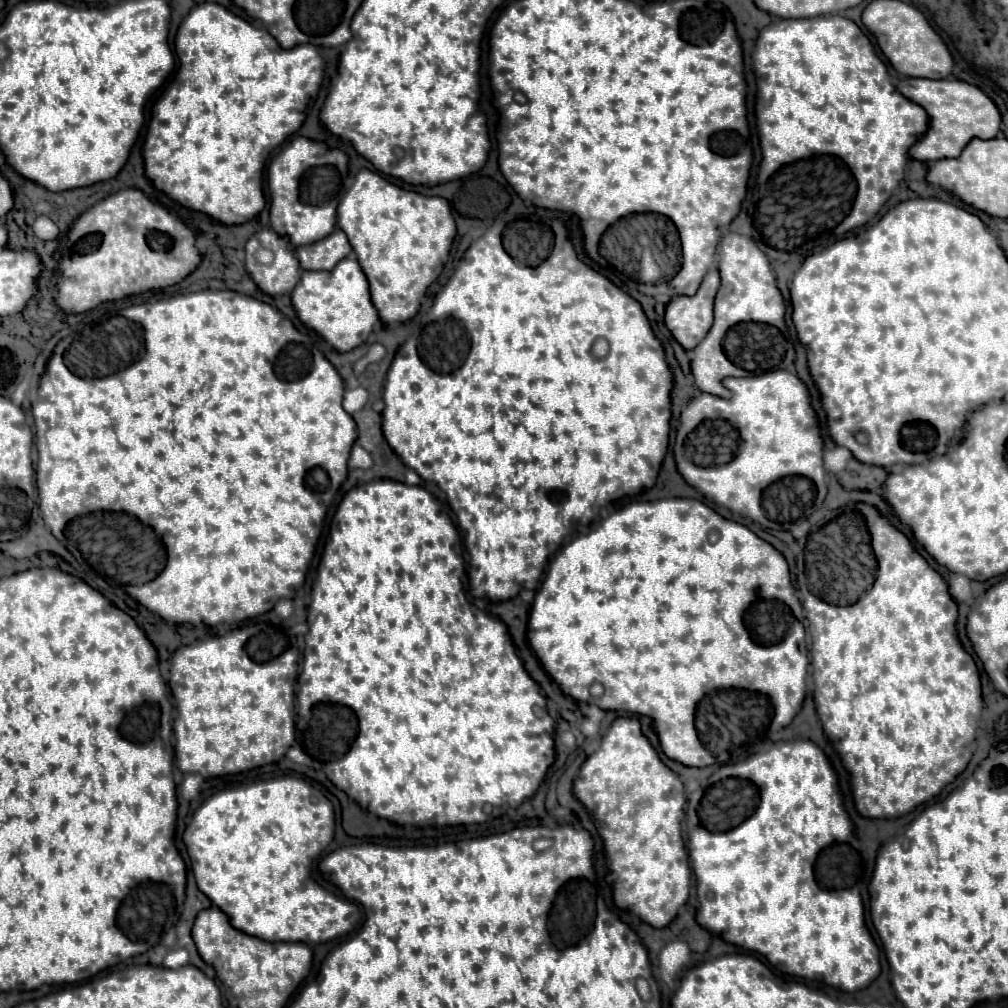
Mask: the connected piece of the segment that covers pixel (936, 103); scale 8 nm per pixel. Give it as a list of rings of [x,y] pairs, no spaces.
[[[901,79],[897,83],[897,91],[911,99],[913,103],[921,105],[927,115],[929,115],[929,129],[927,133],[909,149],[909,155],[917,161],[931,163],[939,159],[949,159],[949,157],[959,157],[963,147],[979,137],[979,139],[993,139],[999,129],[1001,129],[1001,115],[995,103],[975,85],[957,81],[957,79],[941,79],[941,81],[931,81],[931,79]]]

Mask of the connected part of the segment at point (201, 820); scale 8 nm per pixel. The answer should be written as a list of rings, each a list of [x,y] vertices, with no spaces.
[[[279,777],[240,785],[213,795],[193,813],[193,819],[183,833],[183,843],[191,859],[197,887],[229,917],[229,923],[235,929],[263,941],[299,941],[315,945],[353,931],[361,919],[357,903],[321,889],[309,875],[311,863],[331,843],[333,833],[335,813],[331,801],[303,779]]]

